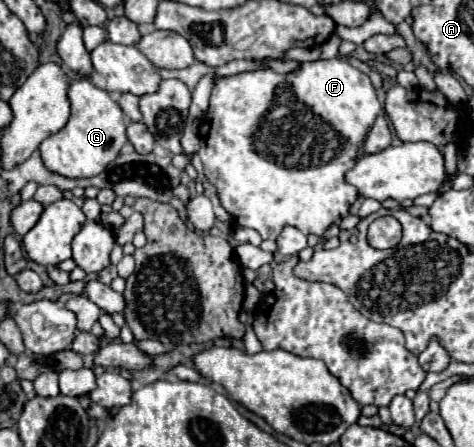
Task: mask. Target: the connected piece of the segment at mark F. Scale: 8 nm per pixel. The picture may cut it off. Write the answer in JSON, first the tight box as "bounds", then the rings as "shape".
{"bounds":[198,57,384,239],"shape":[[[340,57],[308,61],[308,63],[302,63],[298,69],[284,73],[284,75],[276,73],[272,69],[254,69],[254,71],[228,75],[228,77],[218,77],[216,85],[212,89],[212,95],[210,95],[210,107],[208,107],[206,115],[200,119],[200,129],[198,129],[198,137],[200,137],[198,157],[202,159],[202,165],[204,165],[204,177],[216,187],[222,207],[232,215],[234,227],[256,229],[262,235],[262,239],[276,239],[278,233],[282,231],[282,227],[286,227],[286,225],[300,229],[304,235],[314,233],[314,235],[322,237],[332,223],[336,223],[338,219],[348,215],[350,205],[358,197],[358,189],[354,185],[346,183],[344,175],[346,175],[346,171],[350,171],[356,165],[364,137],[380,113],[384,113],[384,109],[376,97],[376,91],[370,83],[370,77]]]}

